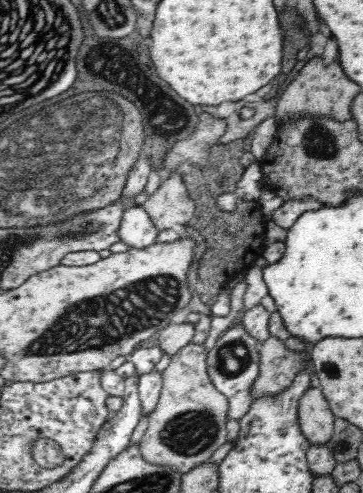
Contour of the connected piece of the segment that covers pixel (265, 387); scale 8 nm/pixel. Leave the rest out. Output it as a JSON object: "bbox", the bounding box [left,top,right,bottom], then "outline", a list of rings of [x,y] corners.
{"bbox":[251,336,301,404],"outline":[[[271,336],[264,340],[259,348],[259,374],[251,384],[251,404],[263,397],[274,399],[279,393],[289,389],[301,368],[301,355],[295,350],[288,350],[284,341]]]}

